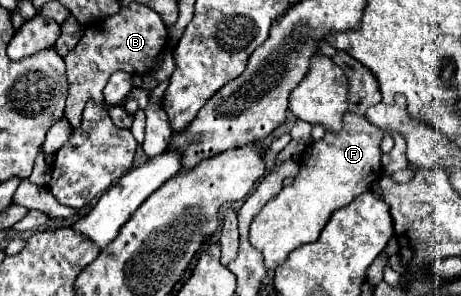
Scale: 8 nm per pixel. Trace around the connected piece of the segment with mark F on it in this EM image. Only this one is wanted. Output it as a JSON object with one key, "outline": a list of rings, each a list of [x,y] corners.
{"outline":[[[349,114],[343,118],[339,132],[327,132],[301,154],[301,170],[291,186],[285,186],[263,210],[253,218],[249,236],[251,244],[263,254],[267,270],[281,266],[289,254],[305,242],[315,242],[333,210],[349,204],[355,196],[367,192],[383,176],[381,140],[385,132],[373,126],[365,116]]]}

